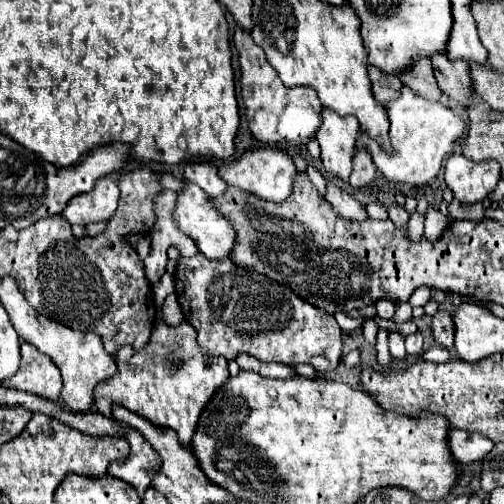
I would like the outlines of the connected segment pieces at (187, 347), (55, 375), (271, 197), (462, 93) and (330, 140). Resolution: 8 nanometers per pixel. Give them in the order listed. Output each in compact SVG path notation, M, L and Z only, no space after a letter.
M181 322L179 326L155 324L151 342L145 350L135 352L131 346L123 346L117 352L115 362L119 372L101 382L95 390L95 410L103 416L111 416L113 406L125 406L159 428L175 430L185 448L191 448L199 414L213 398L215 390L229 380L227 360L223 356L205 356L195 340L195 328L187 322Z
M23 342L21 368L15 376L3 380L1 386L23 390L47 400L57 400L61 394L61 374L49 356L41 354L35 346Z
M277 148L249 150L239 160L231 162L229 166L219 166L219 176L225 180L225 184L247 190L269 202L285 202L291 196L295 174L297 174L297 168L295 168L293 160Z
M447 54L435 56L431 60L435 66L435 78L437 78L443 94L459 108L467 108L469 106L467 100L475 92L471 86L471 72L469 72L467 62L463 62L463 60L451 62L447 58Z
M323 108L323 124L317 130L317 140L321 144L321 162L325 172L335 178L349 182L351 160L357 148L359 122L353 116L339 116Z

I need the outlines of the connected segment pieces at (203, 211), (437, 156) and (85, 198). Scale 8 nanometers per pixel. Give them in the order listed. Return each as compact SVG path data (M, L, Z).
M183 180L185 190L177 196L177 210L175 210L175 220L179 224L179 228L195 240L199 252L203 252L207 258L211 260L223 260L229 258L233 244L235 244L235 228L231 226L231 222L227 222L219 210L213 208L213 202L209 200L207 194L203 194L203 190L199 190L199 186Z
M403 86L401 96L395 102L389 102L387 114L391 120L389 140L391 140L391 146L395 148L395 154L383 152L365 134L361 136L361 140L371 152L377 170L387 180L409 184L409 186L423 186L435 180L443 160L453 154L455 146L465 138L465 132L467 132L467 124L457 112L447 108L443 102L429 102L421 98L419 94L411 92L407 86Z
M105 176L99 178L99 182L93 186L91 192L79 194L77 198L71 198L67 208L63 210L63 218L69 224L91 224L91 222L107 222L119 202L119 188L117 184Z

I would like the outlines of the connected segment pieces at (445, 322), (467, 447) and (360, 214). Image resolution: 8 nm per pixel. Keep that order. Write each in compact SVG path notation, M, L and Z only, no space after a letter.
M435 312L433 314L433 322L431 322L431 328L433 328L433 336L435 336L435 342L443 348L451 348L453 346L453 338L455 338L455 324L453 324L453 318L449 312Z
M451 430L449 446L451 446L451 454L457 458L457 462L471 464L471 462L481 462L491 452L493 442L483 434Z
M327 182L327 202L335 208L337 214L341 214L347 220L355 220L355 222L363 222L367 220L367 212L363 208L363 204L359 200L355 200L353 196L349 196L343 188L339 188L335 182Z

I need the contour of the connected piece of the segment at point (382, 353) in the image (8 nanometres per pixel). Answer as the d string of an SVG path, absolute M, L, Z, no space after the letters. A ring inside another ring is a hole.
M379 330L379 334L377 334L377 362L381 368L393 366L393 358L391 358L389 346L387 346L387 334L389 334L389 330Z

